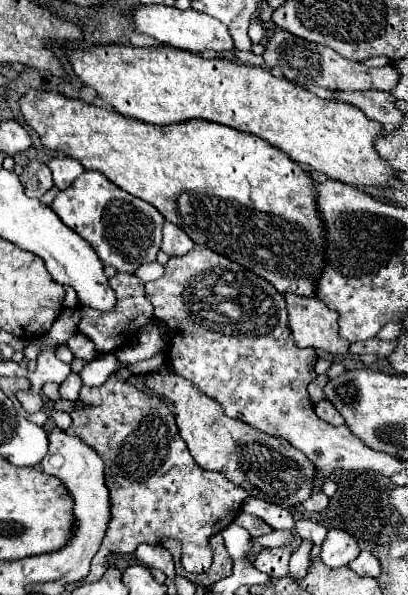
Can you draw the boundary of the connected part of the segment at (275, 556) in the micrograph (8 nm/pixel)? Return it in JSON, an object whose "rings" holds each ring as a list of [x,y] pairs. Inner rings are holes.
{"rings":[[[296,538],[296,542],[292,544],[292,548],[264,548],[258,558],[254,560],[254,566],[262,572],[266,572],[268,576],[280,578],[288,574],[288,560],[292,550],[300,544],[300,538]]]}

